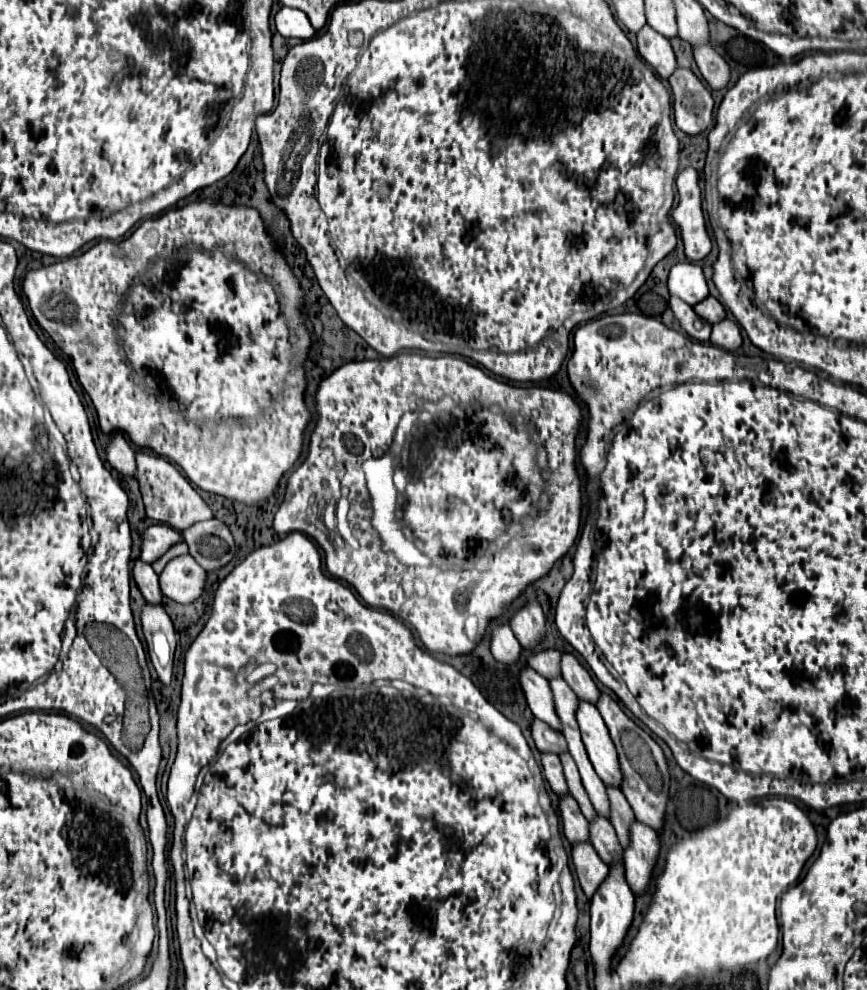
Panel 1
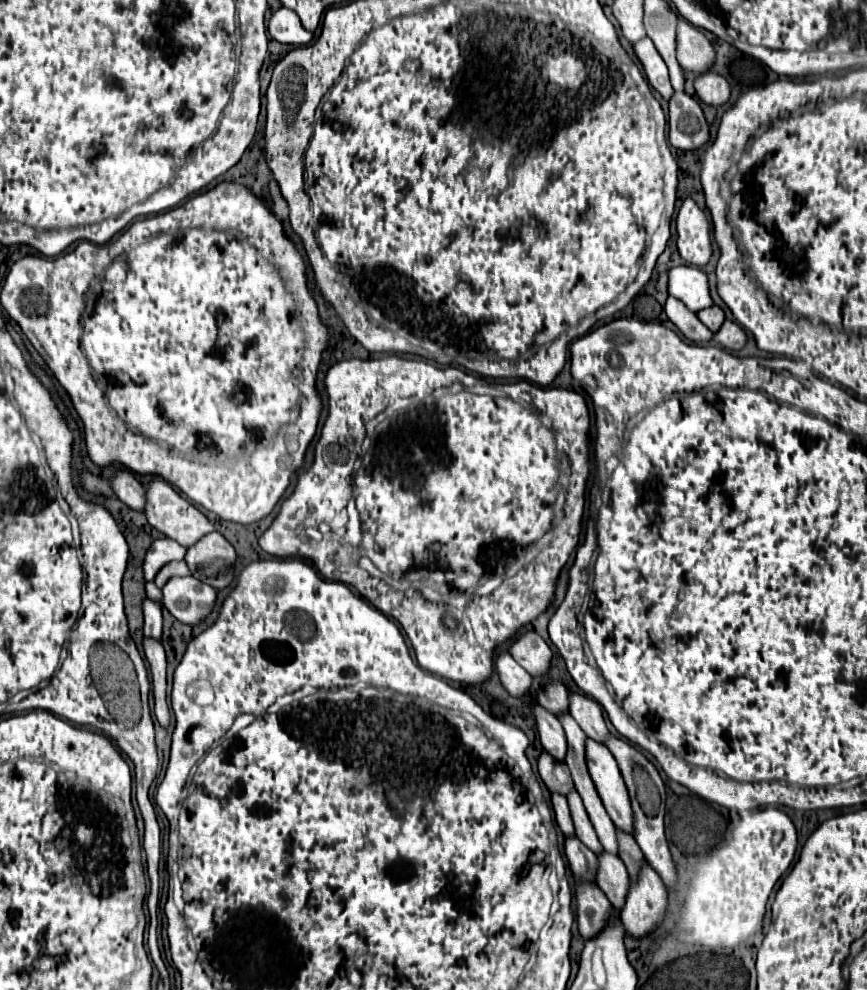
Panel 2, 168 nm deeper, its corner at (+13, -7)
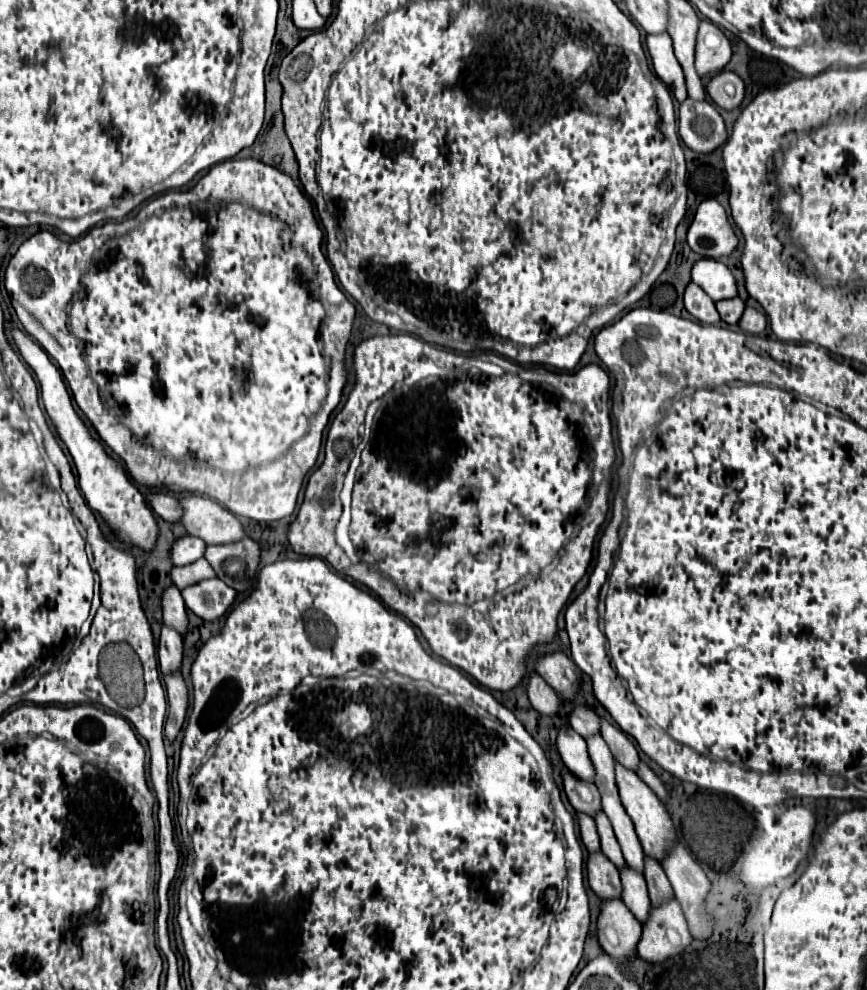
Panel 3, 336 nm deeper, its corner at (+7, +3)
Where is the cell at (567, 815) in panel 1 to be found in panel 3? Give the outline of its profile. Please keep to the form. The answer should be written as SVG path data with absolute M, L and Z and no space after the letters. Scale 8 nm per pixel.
M602 852L588 858L588 884L600 900L620 898L620 872Z

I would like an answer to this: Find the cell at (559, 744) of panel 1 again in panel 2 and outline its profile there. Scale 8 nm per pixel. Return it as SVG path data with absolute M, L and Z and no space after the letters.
M542 752L538 758L538 772L540 772L540 778L544 780L544 784L548 786L548 790L552 790L552 792L560 792L566 796L574 788L566 764L554 760L546 752Z

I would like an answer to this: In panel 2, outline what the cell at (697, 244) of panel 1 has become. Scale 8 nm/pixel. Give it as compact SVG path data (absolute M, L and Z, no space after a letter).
M684 198L676 216L678 252L686 264L704 266L712 256L710 226L704 212L692 198Z

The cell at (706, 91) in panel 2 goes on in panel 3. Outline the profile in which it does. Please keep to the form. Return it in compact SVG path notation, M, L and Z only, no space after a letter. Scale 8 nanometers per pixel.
M720 72L708 82L708 96L724 110L734 110L744 100L744 82L734 72Z

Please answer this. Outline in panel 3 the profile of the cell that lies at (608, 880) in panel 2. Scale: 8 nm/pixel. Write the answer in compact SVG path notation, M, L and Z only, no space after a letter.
M632 868L622 870L620 878L622 878L622 886L624 886L622 902L634 914L634 918L644 924L644 918L648 918L648 910L650 910L646 880L638 872L634 872Z

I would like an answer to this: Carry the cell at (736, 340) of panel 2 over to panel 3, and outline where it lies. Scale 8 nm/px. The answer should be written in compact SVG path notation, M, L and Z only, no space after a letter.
M746 308L738 326L748 334L762 334L766 324L768 324L768 318L766 318L764 312L760 312L756 308Z

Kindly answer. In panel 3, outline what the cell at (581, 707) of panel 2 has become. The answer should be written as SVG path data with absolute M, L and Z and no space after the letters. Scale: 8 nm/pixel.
M602 718L602 738L606 740L606 744L610 746L616 762L620 762L624 768L628 770L638 770L638 764L640 764L640 756L638 756L638 750L636 746L628 740L628 736L618 730L616 726L612 726L608 720Z

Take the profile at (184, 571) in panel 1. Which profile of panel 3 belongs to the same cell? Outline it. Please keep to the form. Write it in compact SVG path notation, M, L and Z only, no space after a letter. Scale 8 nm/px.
M202 580L182 590L186 606L204 620L222 618L236 600L236 590L226 586L222 580Z

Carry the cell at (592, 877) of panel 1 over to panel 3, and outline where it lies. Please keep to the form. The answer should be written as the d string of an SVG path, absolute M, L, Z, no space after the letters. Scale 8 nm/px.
M604 900L602 912L598 916L598 938L606 954L620 962L636 958L640 930L642 924L636 922L622 900Z

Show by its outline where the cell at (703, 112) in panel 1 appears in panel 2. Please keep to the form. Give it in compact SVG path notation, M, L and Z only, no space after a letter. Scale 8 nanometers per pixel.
M674 92L670 98L670 144L678 150L696 150L708 142L710 130L700 104L686 92Z

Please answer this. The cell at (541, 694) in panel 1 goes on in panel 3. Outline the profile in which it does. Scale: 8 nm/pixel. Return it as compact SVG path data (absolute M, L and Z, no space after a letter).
M570 726L562 728L558 734L558 752L568 766L568 770L584 780L592 782L592 762L588 758L588 746L580 734L576 734Z

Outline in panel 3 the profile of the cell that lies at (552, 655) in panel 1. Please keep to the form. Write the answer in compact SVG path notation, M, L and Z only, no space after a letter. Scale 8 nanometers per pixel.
M574 706L572 714L570 714L570 726L582 738L590 738L592 734L600 734L600 720L598 720L598 716L586 706Z

